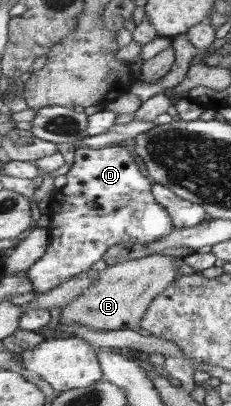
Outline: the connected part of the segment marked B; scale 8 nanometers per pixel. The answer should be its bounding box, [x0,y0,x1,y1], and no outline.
[59,254,187,331]

